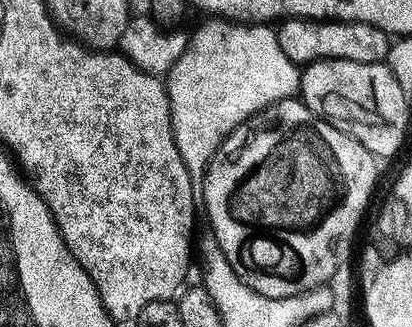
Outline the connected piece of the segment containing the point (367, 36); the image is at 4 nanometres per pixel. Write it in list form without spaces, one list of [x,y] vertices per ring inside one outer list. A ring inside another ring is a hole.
[[[285,18],[276,25],[277,41],[283,54],[298,66],[312,64],[315,60],[350,60],[364,64],[380,64],[386,59],[391,40],[370,24],[350,20],[310,20]]]

